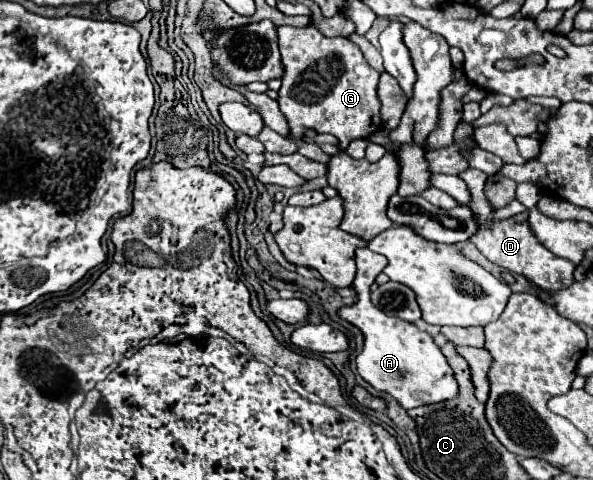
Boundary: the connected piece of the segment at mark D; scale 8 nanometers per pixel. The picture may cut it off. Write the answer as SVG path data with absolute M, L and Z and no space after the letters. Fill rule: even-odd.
M510 220L494 222L492 228L482 226L482 230L478 230L476 236L472 236L470 240L490 262L498 264L500 268L504 268L512 274L522 274L524 278L538 284L542 290L560 290L560 288L568 288L574 282L574 278L572 278L574 264L564 258L554 256L544 246L540 246L540 242L536 242L536 238L532 238L532 232L528 230L528 222L524 222L524 224L516 224Z

